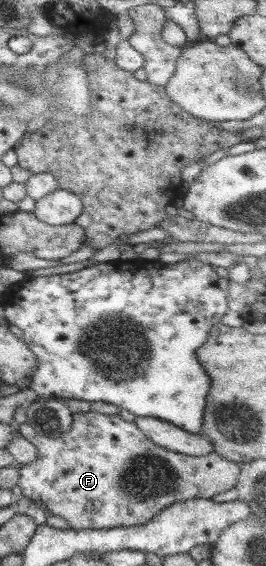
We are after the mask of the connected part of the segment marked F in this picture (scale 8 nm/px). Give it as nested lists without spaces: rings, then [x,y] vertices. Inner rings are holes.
[[[88,411],[71,414],[71,418],[73,423],[67,431],[67,434],[57,438],[49,438],[36,434],[32,431],[32,428],[25,423],[17,425],[18,434],[31,443],[32,446],[34,446],[34,449],[38,452],[38,456],[36,456],[34,462],[30,462],[30,464],[26,464],[26,466],[18,467],[19,479],[17,480],[17,485],[21,490],[20,495],[24,498],[30,498],[32,501],[36,501],[48,514],[64,519],[68,523],[70,529],[76,531],[106,530],[108,528],[139,526],[144,522],[147,522],[147,520],[152,518],[155,514],[158,514],[163,508],[174,504],[174,502],[185,501],[189,498],[210,499],[214,494],[220,494],[220,492],[230,490],[230,488],[235,486],[239,479],[240,467],[238,463],[230,462],[224,458],[218,457],[218,454],[213,452],[210,452],[208,455],[203,455],[202,457],[192,457],[165,450],[150,442],[150,440],[146,439],[144,434],[142,434],[133,423],[124,422],[124,420],[118,415],[106,415]]]

